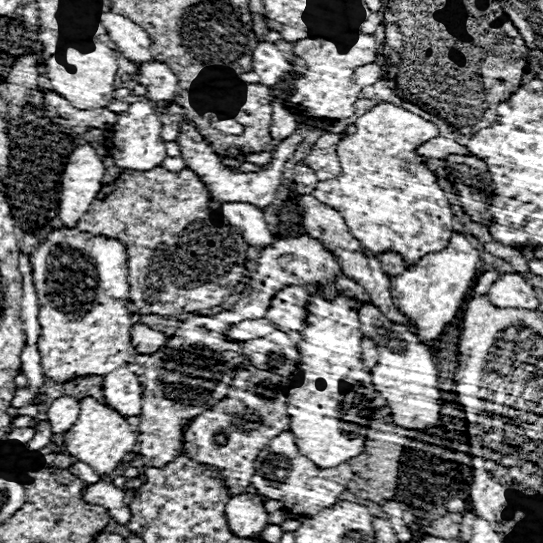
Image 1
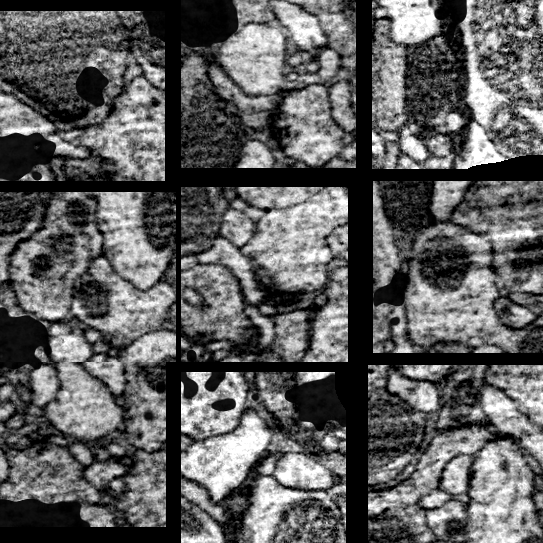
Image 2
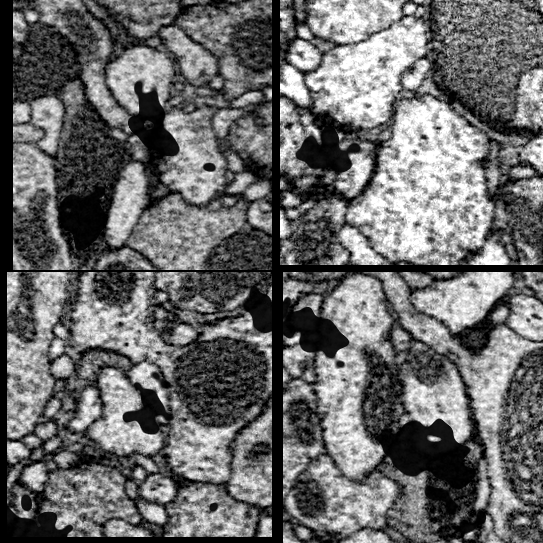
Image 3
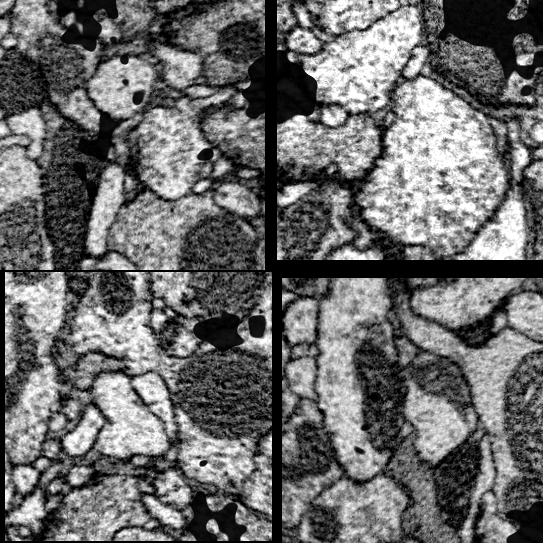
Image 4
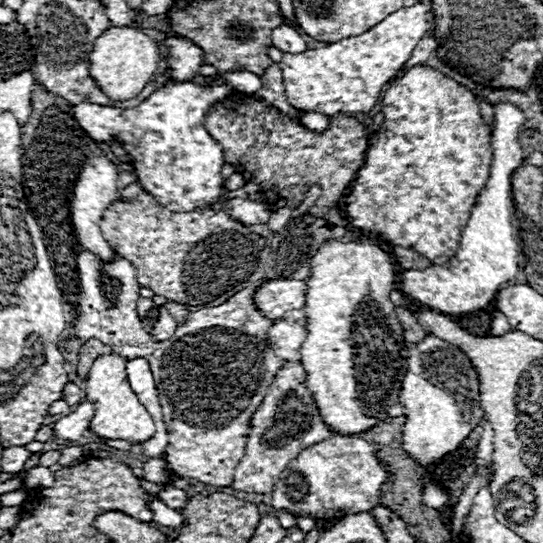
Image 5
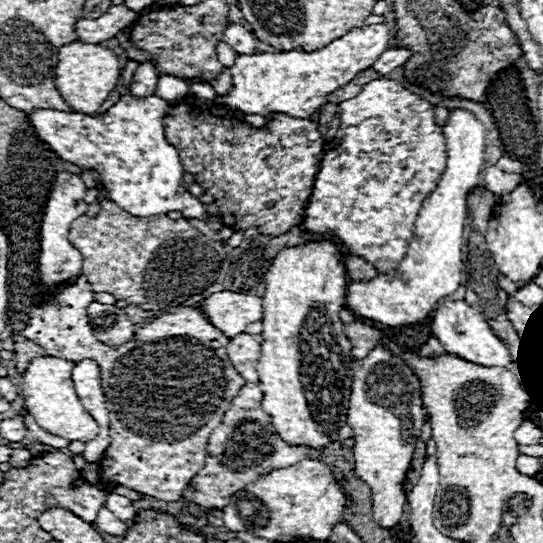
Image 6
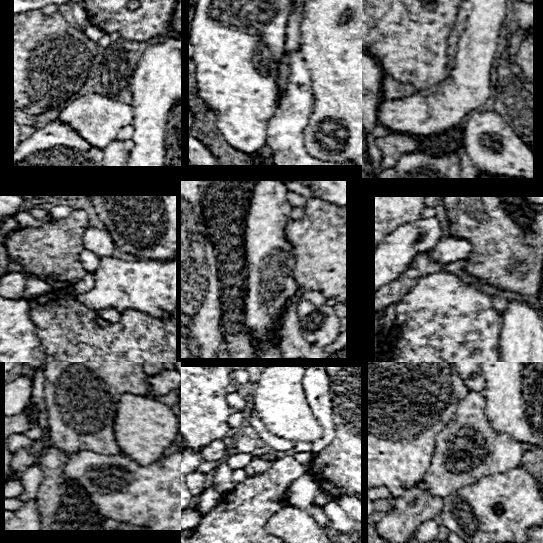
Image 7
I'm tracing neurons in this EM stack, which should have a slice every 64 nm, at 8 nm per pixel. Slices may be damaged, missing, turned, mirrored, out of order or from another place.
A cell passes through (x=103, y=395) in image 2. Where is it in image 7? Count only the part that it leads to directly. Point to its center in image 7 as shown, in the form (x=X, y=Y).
(x=280, y=401)

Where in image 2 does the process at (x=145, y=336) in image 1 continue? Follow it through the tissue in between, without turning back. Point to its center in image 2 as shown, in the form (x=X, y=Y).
(x=516, y=317)

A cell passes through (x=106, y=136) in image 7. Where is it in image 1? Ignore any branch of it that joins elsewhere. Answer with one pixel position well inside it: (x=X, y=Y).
(x=289, y=312)

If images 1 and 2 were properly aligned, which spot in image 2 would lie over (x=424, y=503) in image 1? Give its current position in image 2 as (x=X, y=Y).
(x=428, y=117)

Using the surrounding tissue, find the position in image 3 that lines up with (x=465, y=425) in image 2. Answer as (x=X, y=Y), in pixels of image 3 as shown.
(x=321, y=259)

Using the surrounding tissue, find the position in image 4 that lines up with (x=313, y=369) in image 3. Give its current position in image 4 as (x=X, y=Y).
(x=317, y=387)

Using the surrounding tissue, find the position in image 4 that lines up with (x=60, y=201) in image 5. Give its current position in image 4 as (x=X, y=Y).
(x=77, y=223)

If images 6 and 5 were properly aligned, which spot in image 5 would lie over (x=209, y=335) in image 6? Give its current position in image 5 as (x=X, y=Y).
(x=246, y=324)

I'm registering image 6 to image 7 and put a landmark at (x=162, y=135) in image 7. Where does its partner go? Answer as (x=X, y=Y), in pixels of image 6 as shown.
(x=295, y=331)

